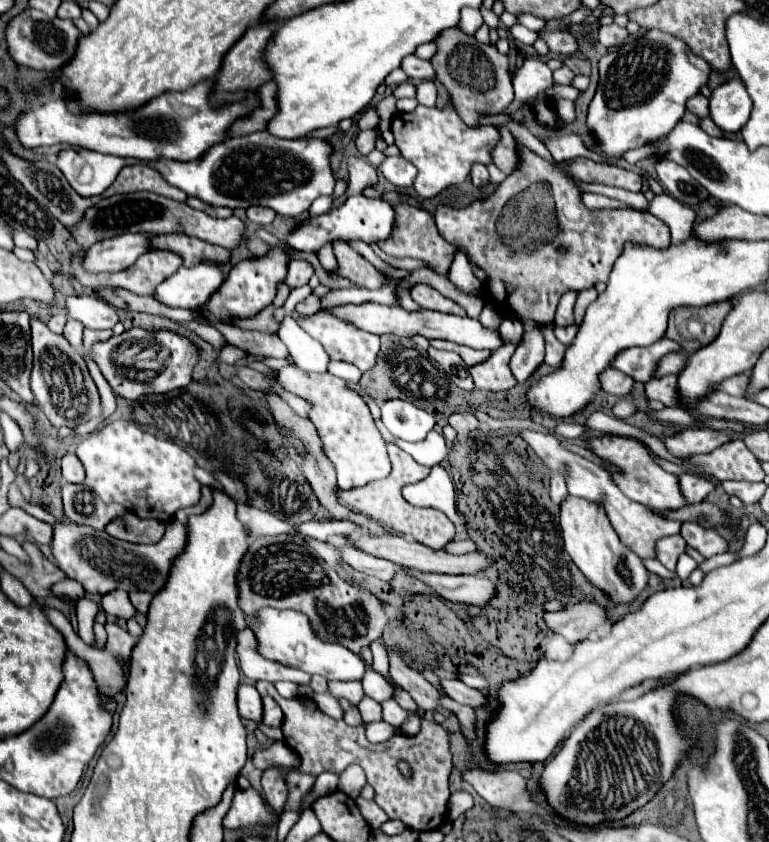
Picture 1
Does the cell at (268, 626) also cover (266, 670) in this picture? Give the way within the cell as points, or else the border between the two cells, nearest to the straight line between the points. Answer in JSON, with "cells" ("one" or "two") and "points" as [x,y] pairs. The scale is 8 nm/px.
{"cells":"two","points":[[249,628],[256,636],[257,650],[266,659],[283,663],[283,666],[295,667],[297,670],[306,671],[313,678]]}

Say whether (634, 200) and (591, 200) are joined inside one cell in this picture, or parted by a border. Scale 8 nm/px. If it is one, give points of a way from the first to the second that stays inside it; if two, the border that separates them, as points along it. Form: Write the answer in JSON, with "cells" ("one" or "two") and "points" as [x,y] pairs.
{"cells":"two","points":[[583,193],[592,192],[605,195],[610,199],[615,199],[616,201],[621,201],[622,203],[625,203],[627,205],[627,208]]}

